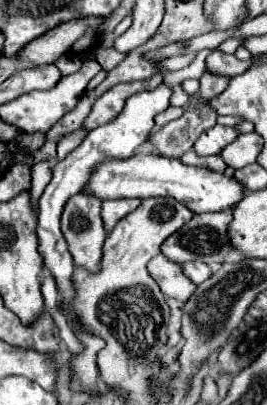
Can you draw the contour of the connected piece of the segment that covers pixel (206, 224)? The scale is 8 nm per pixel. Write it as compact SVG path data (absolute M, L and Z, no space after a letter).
M233 208L221 210L221 212L209 212L209 214L195 214L189 222L185 222L185 226L181 230L177 230L173 236L169 236L163 242L163 246L161 246L163 256L167 256L169 260L173 260L177 264L183 264L189 260L201 260L205 264L223 262L225 256L229 252L233 252L233 246L229 242L229 234L227 234L231 214L233 214Z

